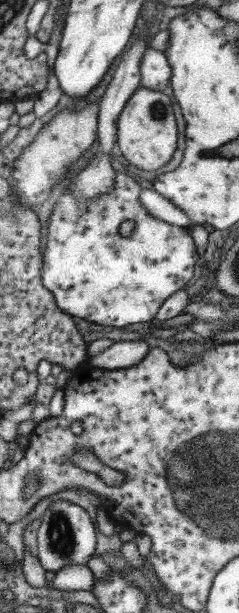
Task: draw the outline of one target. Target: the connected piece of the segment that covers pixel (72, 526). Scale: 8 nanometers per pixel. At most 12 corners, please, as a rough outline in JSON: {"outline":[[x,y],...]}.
{"outline":[[57,500],[37,532],[45,570],[87,565],[97,551],[86,509]]}

